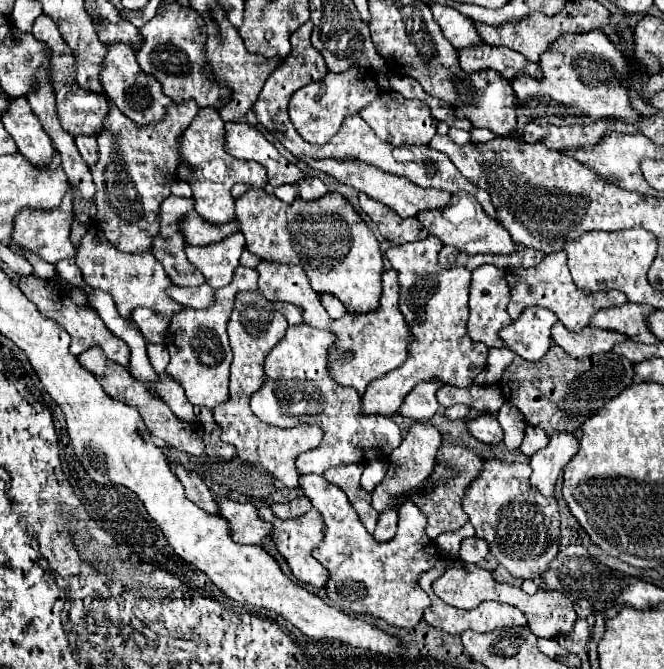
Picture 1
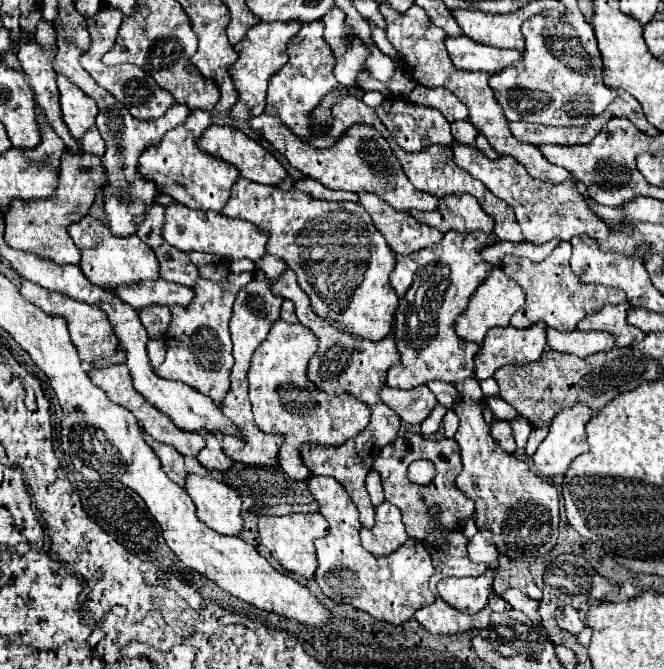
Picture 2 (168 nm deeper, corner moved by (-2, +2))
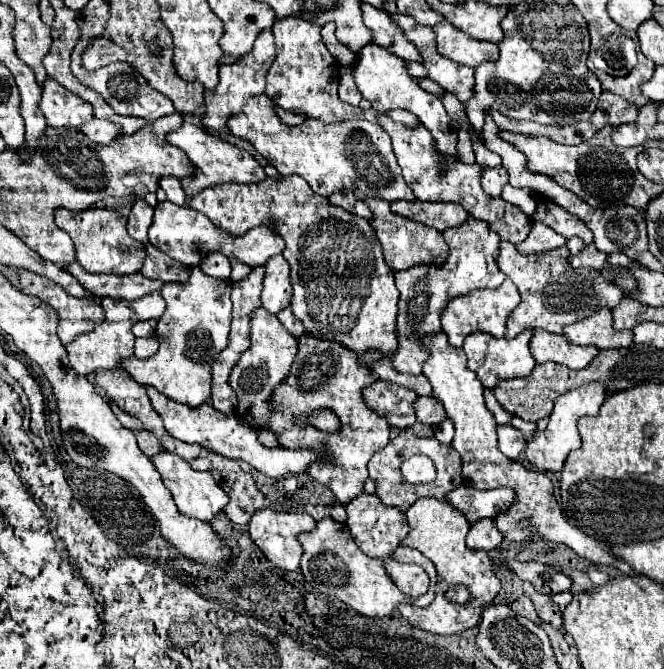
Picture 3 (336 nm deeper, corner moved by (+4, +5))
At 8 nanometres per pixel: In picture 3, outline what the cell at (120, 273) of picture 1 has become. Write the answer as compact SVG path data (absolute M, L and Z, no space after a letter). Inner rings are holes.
M88 208L82 212L56 212L56 226L70 234L78 264L92 274L136 274L146 258L144 244L130 238L126 232L126 218L106 208Z

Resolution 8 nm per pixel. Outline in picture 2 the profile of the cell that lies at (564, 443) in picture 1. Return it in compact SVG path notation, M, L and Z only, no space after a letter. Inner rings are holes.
M574 405L568 409L562 409L560 413L556 413L556 417L550 423L550 433L548 437L542 441L542 445L538 447L538 451L532 457L532 463L538 471L538 475L550 479L556 475L564 475L568 465L582 455L584 451L588 451L588 443L586 443L586 431L584 425L590 421L592 417L592 409L588 405Z

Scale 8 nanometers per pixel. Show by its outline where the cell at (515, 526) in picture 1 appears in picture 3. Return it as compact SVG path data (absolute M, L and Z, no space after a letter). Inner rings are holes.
M430 334L424 338L424 344L432 350L430 358L424 362L422 374L430 380L434 398L442 402L448 418L454 422L456 434L452 440L452 446L462 458L462 478L466 486L474 486L478 490L488 490L488 488L512 488L516 492L518 502L498 518L496 528L502 532L504 540L510 540L518 546L534 542L538 538L550 540L550 542L562 542L574 552L578 552L582 558L598 564L598 566L610 566L610 568L620 568L624 562L614 558L612 548L608 544L602 544L580 530L574 530L568 522L566 516L562 514L556 498L554 498L554 488L552 480L544 472L532 472L526 470L520 462L506 458L498 446L496 446L496 420L494 414L486 408L484 396L482 396L482 382L468 370L466 366L466 354L462 348L454 348L448 344L446 334Z

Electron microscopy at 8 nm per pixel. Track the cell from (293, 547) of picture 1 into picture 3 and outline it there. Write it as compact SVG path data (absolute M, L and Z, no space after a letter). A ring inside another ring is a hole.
M270 508L266 510L258 510L252 520L250 520L250 536L256 542L256 546L264 552L264 556L282 570L298 570L300 560L302 560L302 544L298 542L298 534L314 530L316 520L310 518L310 514L294 514L294 512L286 512L286 514L278 514L272 512Z

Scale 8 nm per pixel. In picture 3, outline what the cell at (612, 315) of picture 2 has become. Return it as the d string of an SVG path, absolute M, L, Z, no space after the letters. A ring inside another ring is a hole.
M598 310L590 318L566 326L564 336L572 344L594 344L598 348L626 348L632 344L632 330L614 330L612 312Z

